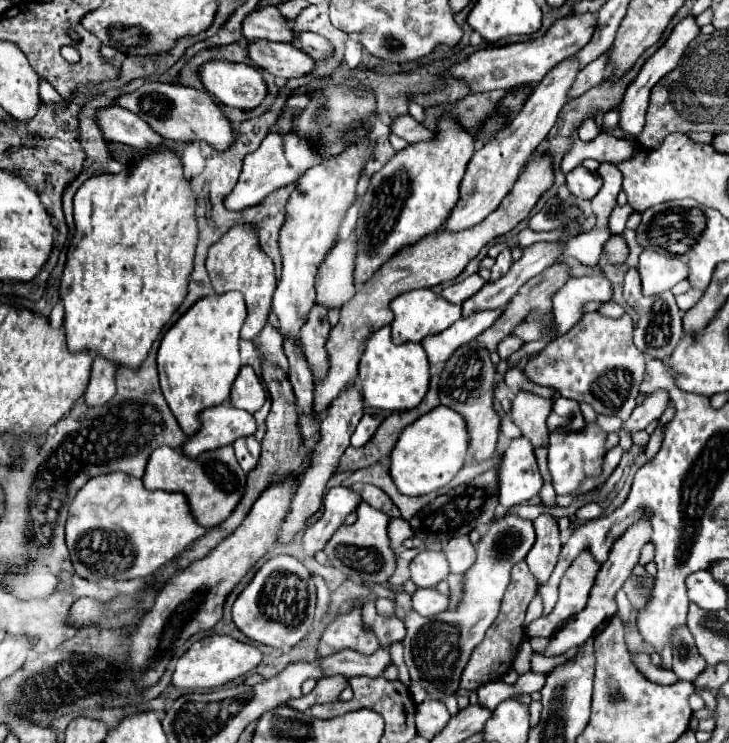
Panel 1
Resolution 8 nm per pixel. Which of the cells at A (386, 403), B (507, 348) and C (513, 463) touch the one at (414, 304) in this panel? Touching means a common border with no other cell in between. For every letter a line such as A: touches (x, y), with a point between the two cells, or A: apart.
A: touches (402, 342)
B: apart
C: apart

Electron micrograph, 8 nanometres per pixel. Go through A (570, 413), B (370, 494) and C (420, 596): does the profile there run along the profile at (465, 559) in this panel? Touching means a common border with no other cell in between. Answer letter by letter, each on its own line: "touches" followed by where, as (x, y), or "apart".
A: apart
B: apart
C: apart

